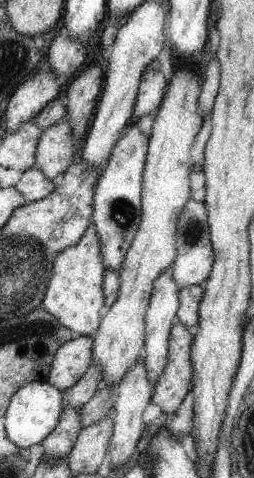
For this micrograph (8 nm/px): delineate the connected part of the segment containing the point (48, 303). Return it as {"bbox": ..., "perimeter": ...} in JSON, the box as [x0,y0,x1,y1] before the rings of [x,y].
{"bbox":[42,223,107,337],"perimeter":[[[91,223],[79,243],[60,251],[52,263],[52,279],[44,293],[42,305],[76,335],[94,337],[99,331],[106,310],[103,277],[106,275],[107,266],[104,265],[102,247],[98,230]]]}

